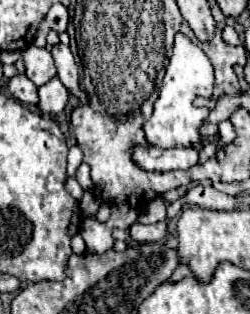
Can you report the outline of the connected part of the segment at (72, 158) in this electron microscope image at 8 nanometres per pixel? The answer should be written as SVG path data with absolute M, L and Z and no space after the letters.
M78 145L71 147L67 155L66 173L70 177L75 177L76 171L82 163L83 152Z

